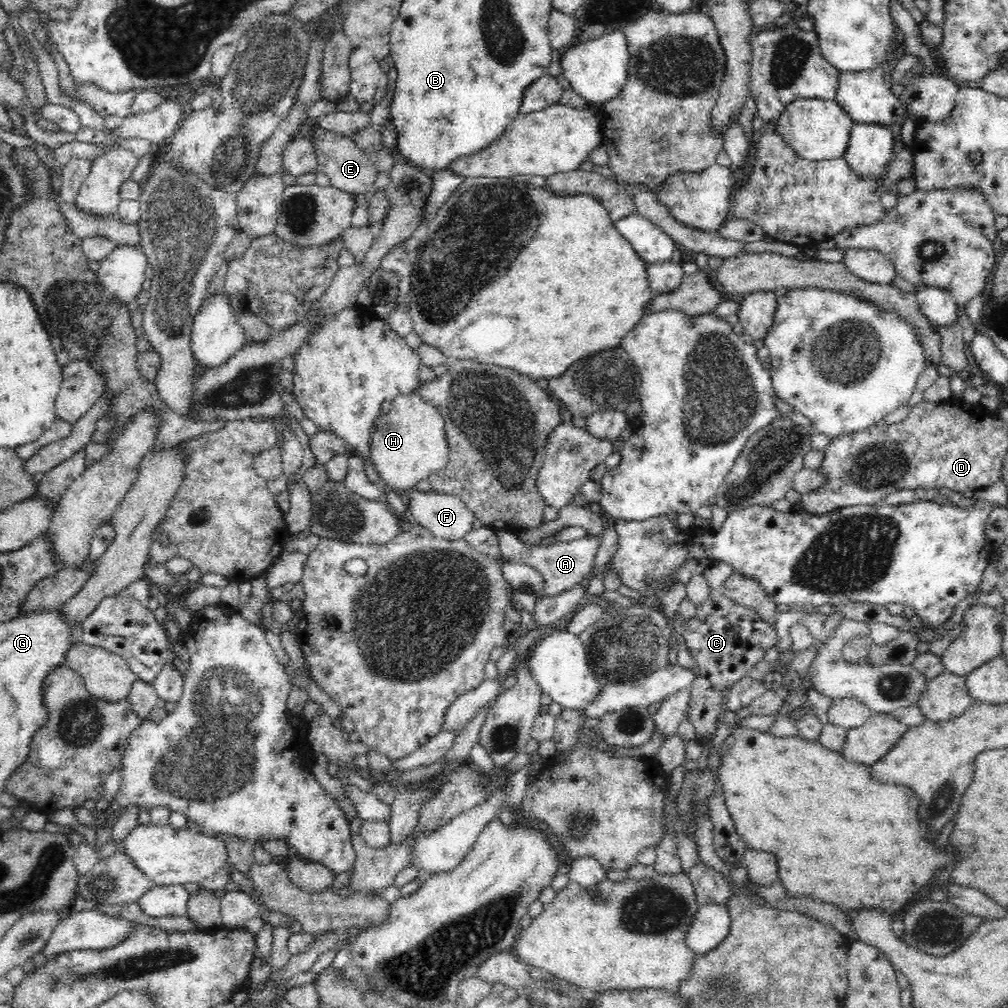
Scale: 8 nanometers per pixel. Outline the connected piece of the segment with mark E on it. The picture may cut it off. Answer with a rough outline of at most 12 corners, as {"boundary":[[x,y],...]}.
{"boundary":[[316,122],[305,130],[330,185],[368,200],[368,226],[388,210],[379,171],[353,138]]}

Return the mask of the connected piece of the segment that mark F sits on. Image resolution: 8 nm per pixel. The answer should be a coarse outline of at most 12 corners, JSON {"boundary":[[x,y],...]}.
{"boundary":[[414,488],[412,518],[436,538],[458,540],[474,513],[456,495]]}

